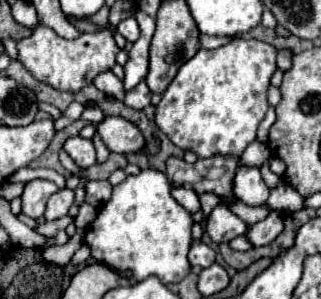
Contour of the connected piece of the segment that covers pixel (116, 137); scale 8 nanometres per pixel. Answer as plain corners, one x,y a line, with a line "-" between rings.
105,116
103,122
97,124
97,134
109,152
131,154
139,152
145,146
143,134
137,130
137,126
121,116

